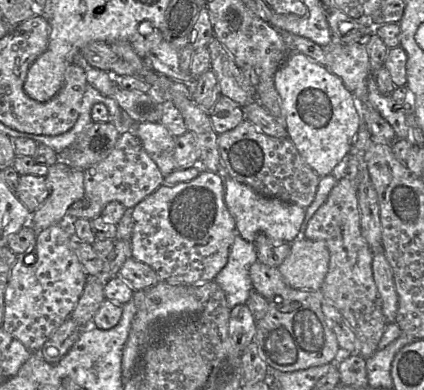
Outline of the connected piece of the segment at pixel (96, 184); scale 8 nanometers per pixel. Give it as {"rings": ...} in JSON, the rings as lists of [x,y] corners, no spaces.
{"rings":[[[121,132],[111,153],[102,161],[84,170],[85,197],[90,201],[90,206],[79,212],[69,207],[68,213],[72,215],[72,219],[92,220],[100,216],[104,207],[112,201],[118,201],[126,209],[132,210],[161,186],[163,180],[164,176],[157,164],[148,155],[134,132]]]}

